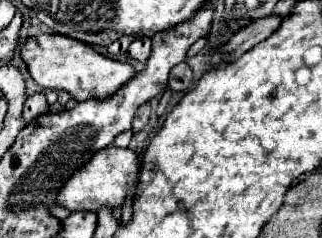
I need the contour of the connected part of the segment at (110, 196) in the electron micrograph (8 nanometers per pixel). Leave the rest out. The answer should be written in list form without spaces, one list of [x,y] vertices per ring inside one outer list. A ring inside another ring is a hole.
[[[115,144],[101,148],[93,158],[79,170],[59,190],[55,202],[67,210],[91,210],[97,212],[99,206],[121,206],[127,194],[127,188],[133,188],[139,178],[139,160],[137,154],[129,148],[117,148]]]

